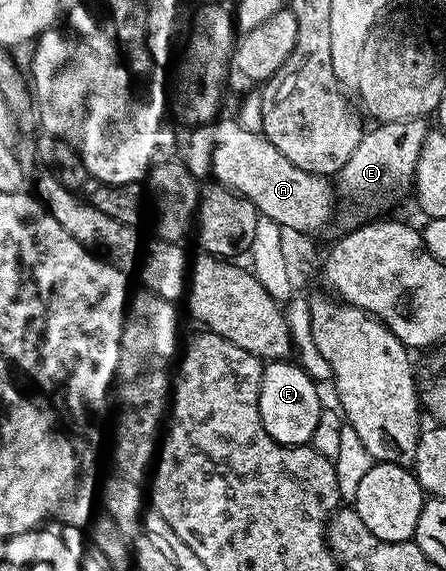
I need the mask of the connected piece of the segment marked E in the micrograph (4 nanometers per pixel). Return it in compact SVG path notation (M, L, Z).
M425 119L388 120L375 123L374 129L363 131L356 154L348 158L346 165L338 171L336 188L346 200L351 200L362 212L386 214L397 200L411 191L414 183L416 162L426 141L428 125Z

